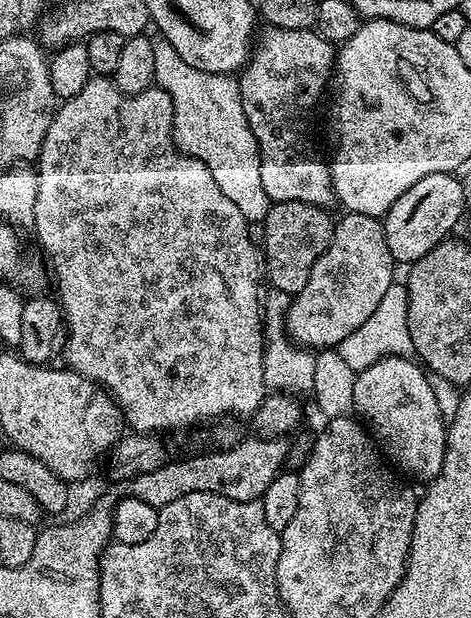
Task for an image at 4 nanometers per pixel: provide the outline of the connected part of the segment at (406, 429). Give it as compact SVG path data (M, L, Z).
M386 356L357 373L352 390L353 411L359 412L357 415L361 423L384 453L385 459L399 473L407 472L402 473L407 477L415 476L421 482L435 480L440 474L440 466L444 466L448 424L441 418L430 376L413 359Z

